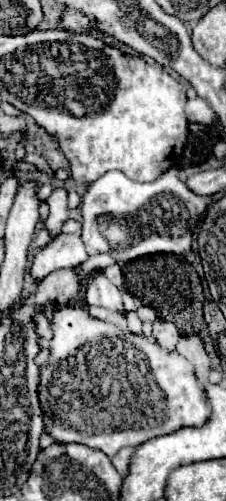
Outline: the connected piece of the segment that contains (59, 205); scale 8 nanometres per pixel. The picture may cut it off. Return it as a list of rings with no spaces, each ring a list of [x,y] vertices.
[[[54,188],[50,198],[46,200],[50,204],[50,214],[46,218],[46,230],[50,232],[50,238],[56,238],[60,234],[62,224],[68,220],[68,192],[66,188]]]

